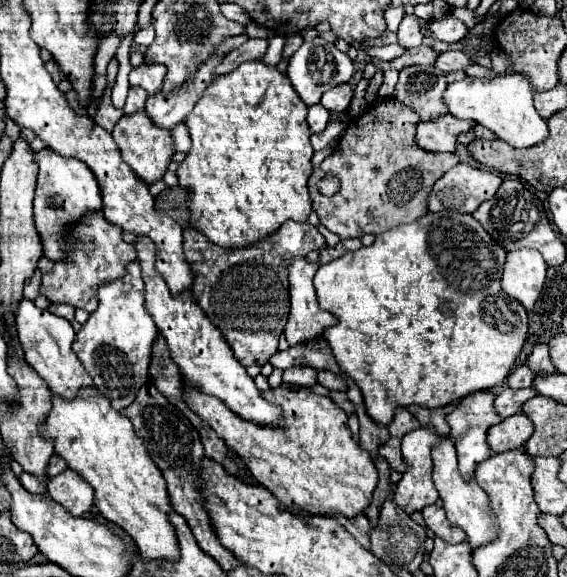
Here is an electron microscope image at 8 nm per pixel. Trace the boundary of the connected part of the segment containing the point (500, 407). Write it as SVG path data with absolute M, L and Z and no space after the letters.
M506 388L502 390L496 400L494 400L494 406L496 406L496 412L502 416L502 418L508 418L508 416L514 416L518 412L522 412L522 404L530 398L534 398L538 392L534 388L524 388L524 390L514 390L514 388Z

